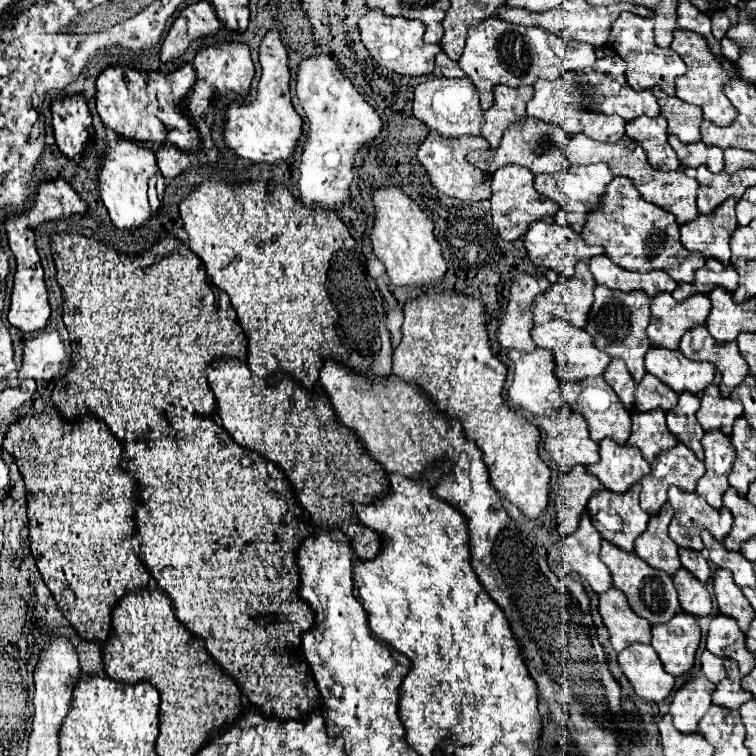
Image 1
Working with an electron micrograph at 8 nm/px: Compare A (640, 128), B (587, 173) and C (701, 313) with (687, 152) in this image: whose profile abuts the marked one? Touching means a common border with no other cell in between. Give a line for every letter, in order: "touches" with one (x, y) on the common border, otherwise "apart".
A: touches (673, 151)
B: apart
C: apart

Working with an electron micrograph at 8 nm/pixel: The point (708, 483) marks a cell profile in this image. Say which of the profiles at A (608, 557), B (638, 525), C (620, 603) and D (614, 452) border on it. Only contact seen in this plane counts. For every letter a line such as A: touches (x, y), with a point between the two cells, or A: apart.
A: apart
B: apart
C: apart
D: apart

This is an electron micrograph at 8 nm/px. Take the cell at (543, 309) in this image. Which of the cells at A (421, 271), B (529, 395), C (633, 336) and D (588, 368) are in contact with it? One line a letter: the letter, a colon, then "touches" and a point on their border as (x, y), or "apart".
A: apart
B: apart
C: touches (591, 306)
D: touches (573, 324)

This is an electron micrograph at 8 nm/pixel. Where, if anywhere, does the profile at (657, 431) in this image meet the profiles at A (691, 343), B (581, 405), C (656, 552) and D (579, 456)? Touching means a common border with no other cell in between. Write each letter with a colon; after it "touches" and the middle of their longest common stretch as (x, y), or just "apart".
A: apart
B: touches (630, 429)
C: apart
D: apart

